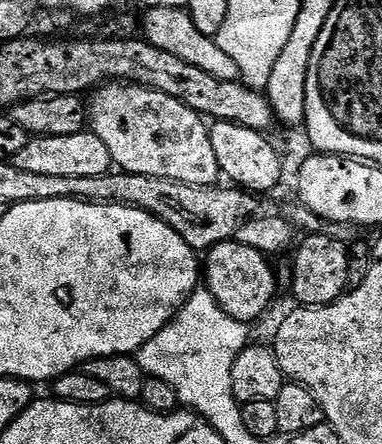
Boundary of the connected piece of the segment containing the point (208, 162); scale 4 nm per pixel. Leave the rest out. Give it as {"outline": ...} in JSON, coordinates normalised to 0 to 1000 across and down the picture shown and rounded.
{"outline":[[[291,185],[243,205],[230,230],[230,284],[262,315],[272,315],[283,342],[293,342],[298,374],[332,392],[419,396],[482,414],[555,419],[573,408],[581,381],[565,360],[565,340],[555,336],[550,284],[531,259],[503,243],[471,234],[450,216],[416,203],[393,203],[382,194],[356,194],[335,185]]]}

